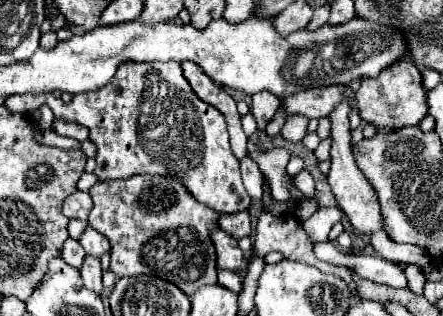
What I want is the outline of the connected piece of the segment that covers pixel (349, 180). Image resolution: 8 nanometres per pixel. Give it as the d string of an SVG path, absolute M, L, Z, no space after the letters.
M344 98L340 104L334 106L334 110L328 114L330 118L330 138L332 138L332 146L330 146L330 174L328 174L328 184L336 196L336 202L340 206L340 210L348 216L350 224L362 232L362 234L372 234L372 232L378 232L378 230L384 230L380 228L380 204L376 200L376 192L372 192L366 176L360 172L360 168L356 166L354 162L354 156L352 156L352 148L350 148L350 128L348 128L348 114L350 114L350 104L348 104L348 98Z

